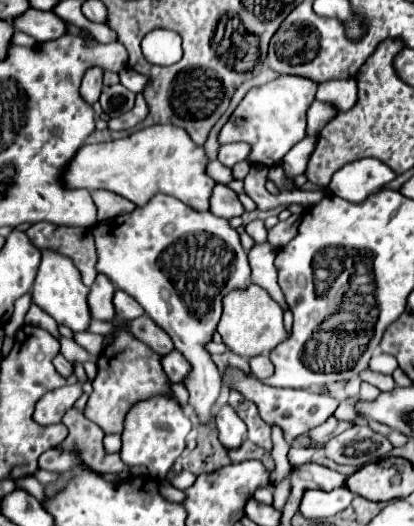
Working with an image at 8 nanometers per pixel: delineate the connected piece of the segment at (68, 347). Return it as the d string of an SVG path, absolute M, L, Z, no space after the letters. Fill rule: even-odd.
M61 336L59 338L59 344L61 344L61 354L69 360L69 362L97 362L97 356L91 356L85 348L81 348L79 344L75 344L71 338L65 338Z

